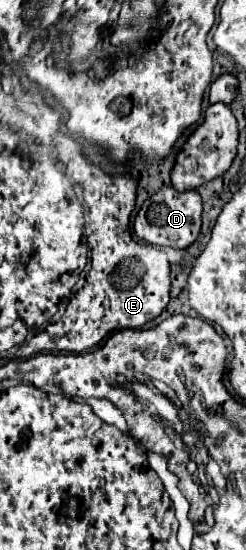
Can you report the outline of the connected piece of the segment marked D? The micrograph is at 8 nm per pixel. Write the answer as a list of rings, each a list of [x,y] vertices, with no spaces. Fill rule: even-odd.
[[[173,186],[159,190],[151,198],[145,200],[141,210],[135,216],[135,234],[139,240],[153,246],[169,246],[169,248],[187,248],[191,246],[201,230],[201,196],[197,190],[177,192]]]

